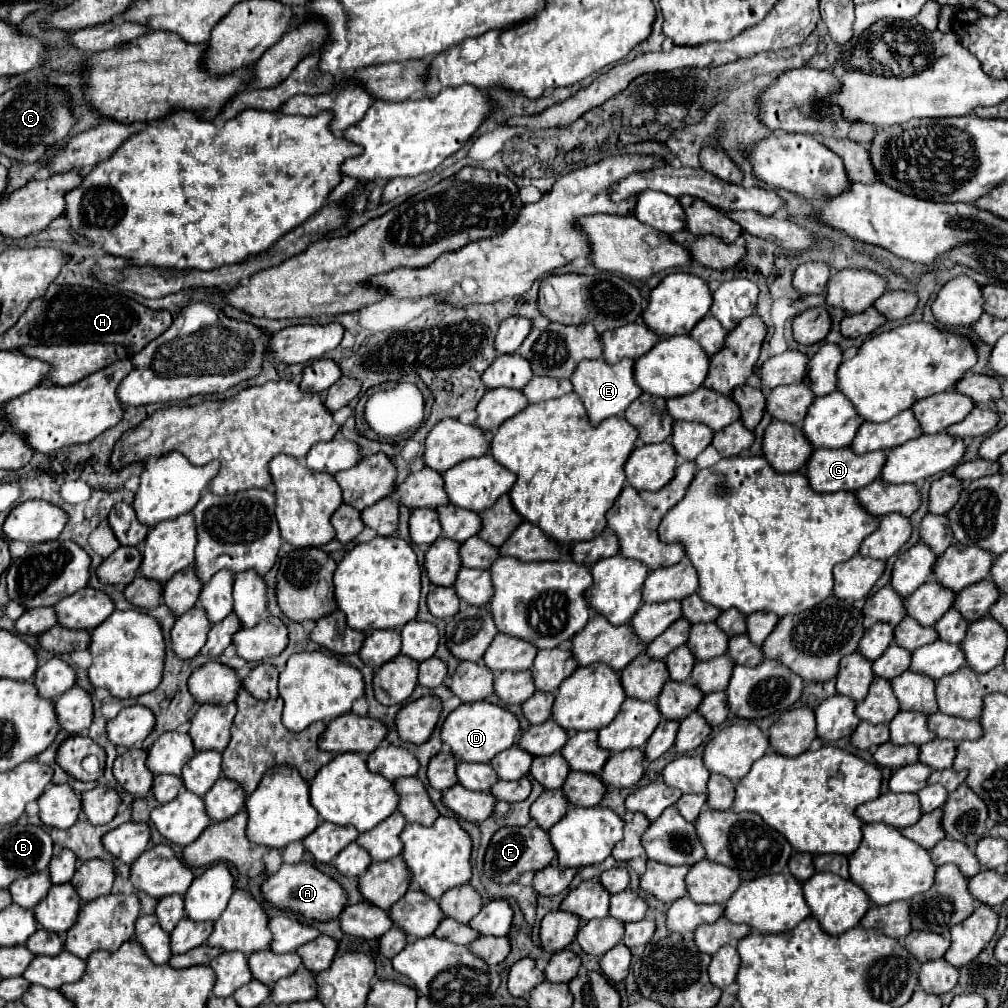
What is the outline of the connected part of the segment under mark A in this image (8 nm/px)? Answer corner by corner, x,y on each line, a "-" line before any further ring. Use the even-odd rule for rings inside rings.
284,863
278,873
270,875
264,881
262,893
266,901
270,901
272,905
282,907
294,915
302,915
304,919
314,919
314,921
338,919
338,913
342,913
342,909
348,903
348,895
344,887
336,879
328,877
326,873
322,873
320,869
308,863
300,863
300,865

